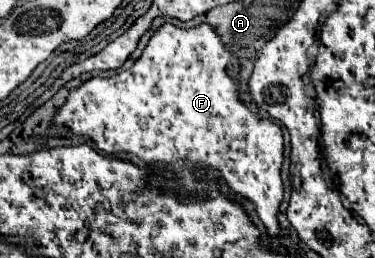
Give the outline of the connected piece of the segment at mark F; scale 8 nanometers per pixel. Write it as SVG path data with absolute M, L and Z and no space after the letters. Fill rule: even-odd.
M164 23L150 39L142 57L130 69L108 79L94 77L70 91L68 101L56 113L54 123L60 121L62 125L68 125L72 133L90 137L96 147L108 155L130 153L138 155L146 163L190 159L218 169L220 177L234 193L244 195L256 205L268 235L274 239L280 233L276 213L284 195L280 179L280 167L284 161L282 131L270 119L254 117L242 101L238 101L238 87L232 87L232 59L236 61L236 55L222 47L220 37L208 25L198 25L186 31L172 23ZM154 87L160 91L154 93Z

